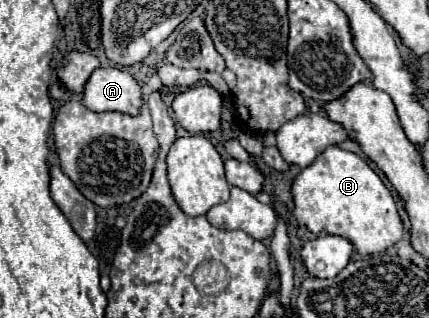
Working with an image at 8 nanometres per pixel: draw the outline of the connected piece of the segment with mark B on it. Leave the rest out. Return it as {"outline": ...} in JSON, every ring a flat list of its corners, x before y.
{"outline":[[328,146,310,166,306,166,292,182,292,196,294,196,294,216,298,222,306,224,306,228,314,234,338,234,348,238,360,254,378,254,384,252,388,246,396,244,402,238,402,220,398,216,396,204,392,194,380,180,380,176,354,152,342,150,340,146]]}

